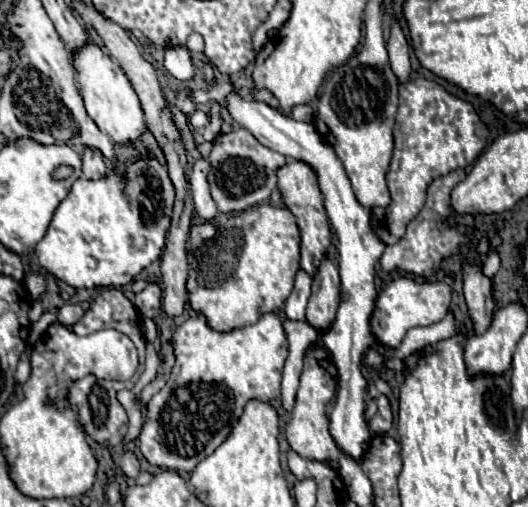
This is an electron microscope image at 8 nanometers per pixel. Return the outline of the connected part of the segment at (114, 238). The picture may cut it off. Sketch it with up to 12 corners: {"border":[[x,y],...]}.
{"border":[[150,150],[78,178],[34,256],[74,288],[156,262],[174,206]]}

